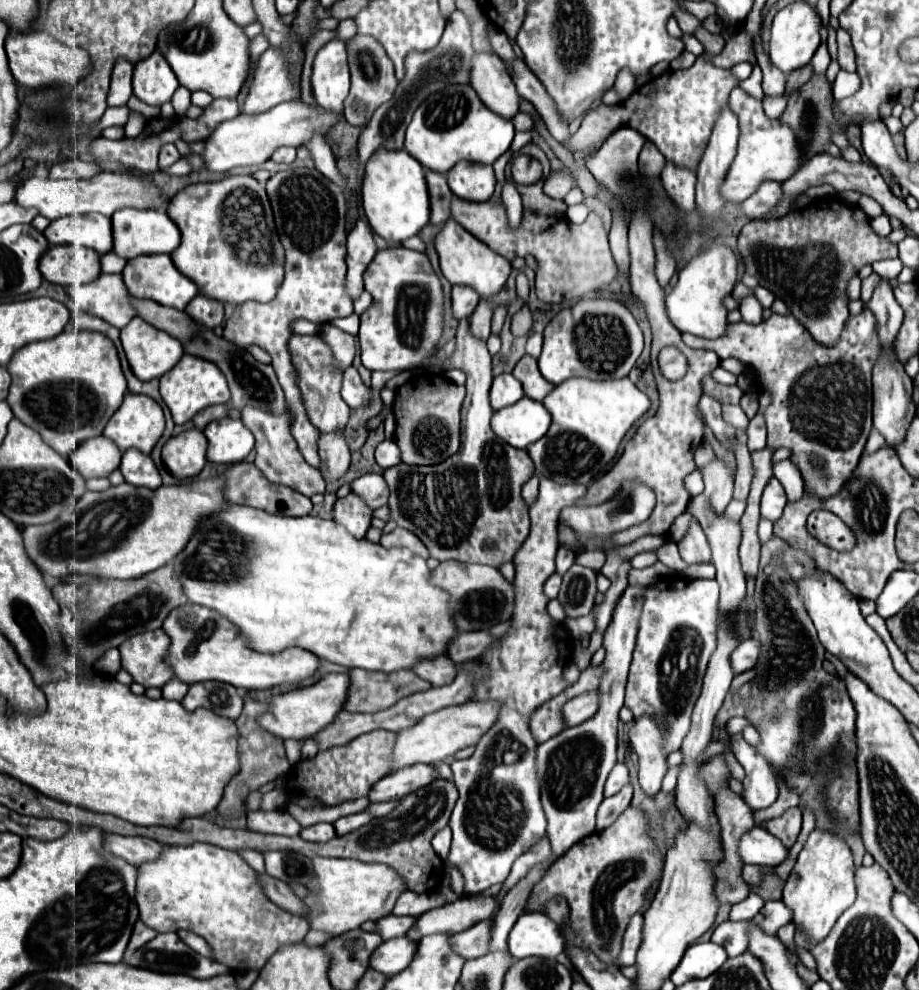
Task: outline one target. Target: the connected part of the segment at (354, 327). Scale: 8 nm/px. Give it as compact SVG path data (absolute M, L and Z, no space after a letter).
M352 313L346 319L336 319L336 321L332 321L332 325L338 327L338 329L342 329L342 331L346 331L346 333L356 335L358 333L358 315Z

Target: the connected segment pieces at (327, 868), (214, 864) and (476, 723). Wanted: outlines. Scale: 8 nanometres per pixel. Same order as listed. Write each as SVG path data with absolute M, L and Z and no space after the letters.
M314 857L314 881L308 885L308 897L304 899L310 907L308 921L312 929L322 929L334 935L358 929L364 921L378 921L392 913L396 899L404 893L406 881L392 867L382 863L362 863L354 859L328 859Z
M190 845L190 847L166 847L162 857L154 863L146 863L138 867L138 885L136 885L136 903L140 909L140 919L160 931L178 931L188 929L196 935L204 937L208 947L212 949L212 959L226 965L232 971L260 971L270 955L276 953L278 947L294 941L302 941L310 931L310 925L304 917L288 913L266 899L262 885L256 877L256 871L236 853L228 849L218 849L214 845Z
M468 701L454 707L444 707L436 713L426 715L414 727L402 729L398 733L398 743L392 755L392 771L408 767L408 765L416 765L416 763L434 765L438 761L452 759L456 751L472 747L480 741L480 737L496 723L498 711L500 711L500 701Z

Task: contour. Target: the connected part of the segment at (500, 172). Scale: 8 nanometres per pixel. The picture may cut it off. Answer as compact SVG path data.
M508 150L504 153L496 163L494 163L494 171L496 171L496 179L500 181L500 183L504 183L504 167L506 167L507 163L511 160L513 156L513 152Z

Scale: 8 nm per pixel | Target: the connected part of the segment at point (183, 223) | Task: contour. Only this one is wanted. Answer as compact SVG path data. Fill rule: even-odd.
M252 175L190 185L170 199L166 213L182 235L178 249L170 255L172 263L198 285L200 295L234 305L274 299L284 279L284 249L278 241L264 185Z

